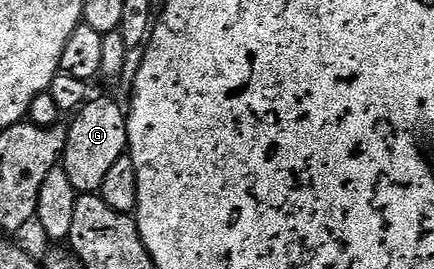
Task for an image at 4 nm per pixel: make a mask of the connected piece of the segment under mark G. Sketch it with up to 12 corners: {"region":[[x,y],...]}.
{"region":[[90,98],[68,125],[65,173],[100,193],[129,146],[126,109]]}

